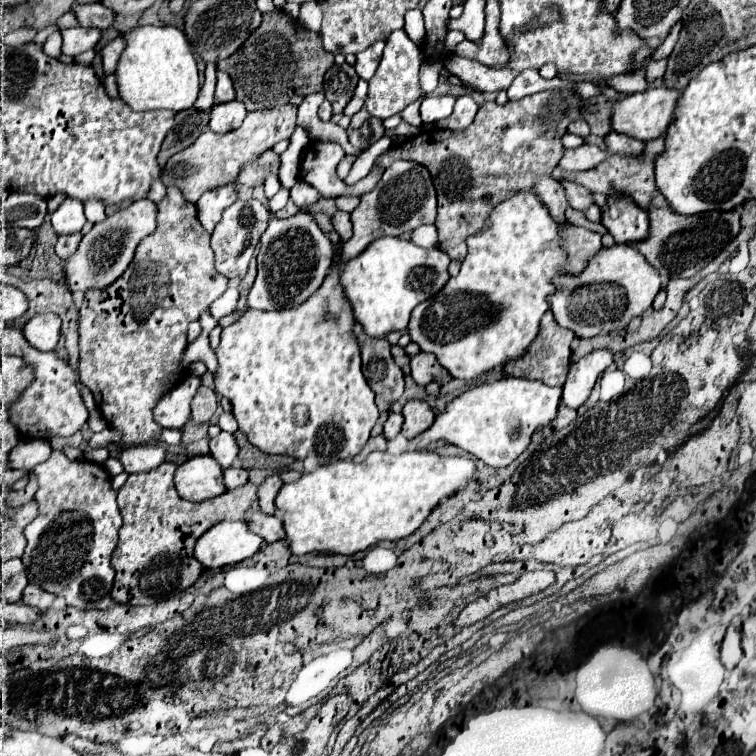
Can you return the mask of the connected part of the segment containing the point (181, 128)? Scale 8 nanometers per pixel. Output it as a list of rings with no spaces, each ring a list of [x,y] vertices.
[[[195,108],[181,110],[175,114],[175,126],[169,132],[169,136],[163,142],[163,148],[157,156],[157,162],[161,170],[165,168],[165,162],[179,150],[185,150],[189,144],[193,144],[203,130],[207,130],[209,124],[209,112],[201,112]]]

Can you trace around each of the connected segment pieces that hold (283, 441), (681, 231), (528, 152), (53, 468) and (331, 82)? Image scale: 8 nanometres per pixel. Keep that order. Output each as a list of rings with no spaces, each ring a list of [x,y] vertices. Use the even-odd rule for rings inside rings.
[[[335,264],[331,268],[329,278],[325,278],[325,282],[321,284],[321,288],[307,302],[303,302],[301,306],[291,308],[291,310],[247,310],[235,324],[227,326],[221,332],[221,344],[215,352],[217,358],[219,358],[219,372],[215,376],[215,386],[217,386],[217,392],[221,396],[231,400],[233,414],[239,422],[239,430],[247,436],[247,440],[255,448],[259,448],[261,452],[267,452],[267,454],[285,454],[285,456],[293,456],[293,458],[299,458],[299,460],[305,460],[309,454],[315,454],[319,464],[329,464],[329,462],[335,462],[335,460],[353,458],[365,446],[365,442],[369,438],[369,432],[371,432],[373,424],[379,418],[379,410],[377,410],[377,404],[375,404],[375,392],[369,388],[369,384],[367,384],[367,380],[361,372],[361,352],[359,352],[359,344],[353,336],[353,322],[355,322],[355,318],[353,318],[351,304],[345,298],[343,288],[339,284],[339,264]]]
[[[661,194],[653,196],[647,214],[649,214],[649,236],[643,240],[643,244],[635,242],[635,246],[663,278],[689,278],[697,274],[739,232],[739,214],[735,210],[677,216],[675,212],[669,210],[669,204]]]
[[[547,90],[517,102],[509,100],[503,106],[497,102],[483,102],[469,128],[425,130],[405,144],[391,146],[377,158],[375,166],[379,164],[385,170],[395,160],[407,158],[423,164],[431,172],[439,200],[435,222],[439,232],[437,248],[451,260],[463,260],[467,254],[465,240],[485,226],[497,204],[521,190],[537,192],[537,178],[551,176],[565,150],[561,138],[567,132],[567,126],[581,120],[589,106],[589,100],[573,90]]]
[[[53,450],[49,460],[35,466],[39,478],[39,490],[35,500],[39,504],[39,516],[25,528],[27,548],[23,552],[23,566],[29,582],[41,586],[47,592],[63,596],[67,606],[81,610],[109,608],[113,604],[111,586],[115,570],[109,560],[117,546],[117,532],[121,528],[121,514],[117,508],[117,492],[111,488],[111,476],[101,464],[89,460],[69,460],[61,450]]]
[[[347,62],[335,64],[325,74],[325,96],[333,104],[333,114],[341,114],[347,102],[353,98],[359,76]]]

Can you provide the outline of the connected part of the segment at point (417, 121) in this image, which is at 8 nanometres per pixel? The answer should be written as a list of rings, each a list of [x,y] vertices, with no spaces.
[[[419,100],[413,102],[411,106],[407,106],[407,108],[401,112],[401,118],[403,118],[403,122],[407,122],[407,124],[411,124],[411,126],[421,126],[423,122],[421,122],[421,116],[419,116]]]

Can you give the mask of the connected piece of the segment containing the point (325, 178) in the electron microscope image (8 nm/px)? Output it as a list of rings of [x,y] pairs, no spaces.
[[[309,142],[303,158],[301,158],[301,178],[311,184],[315,190],[319,190],[325,198],[337,198],[337,196],[363,196],[365,192],[371,192],[381,178],[381,170],[373,168],[367,178],[363,178],[355,186],[345,186],[337,174],[335,168],[343,160],[345,150],[337,142]]]

